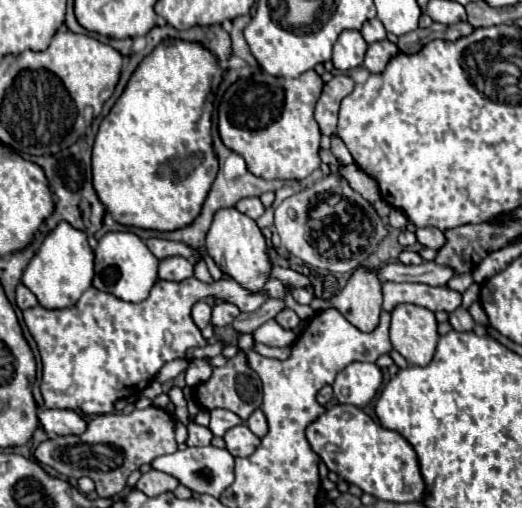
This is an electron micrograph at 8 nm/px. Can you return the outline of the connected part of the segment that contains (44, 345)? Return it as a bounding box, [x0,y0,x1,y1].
[24,278,316,414]

